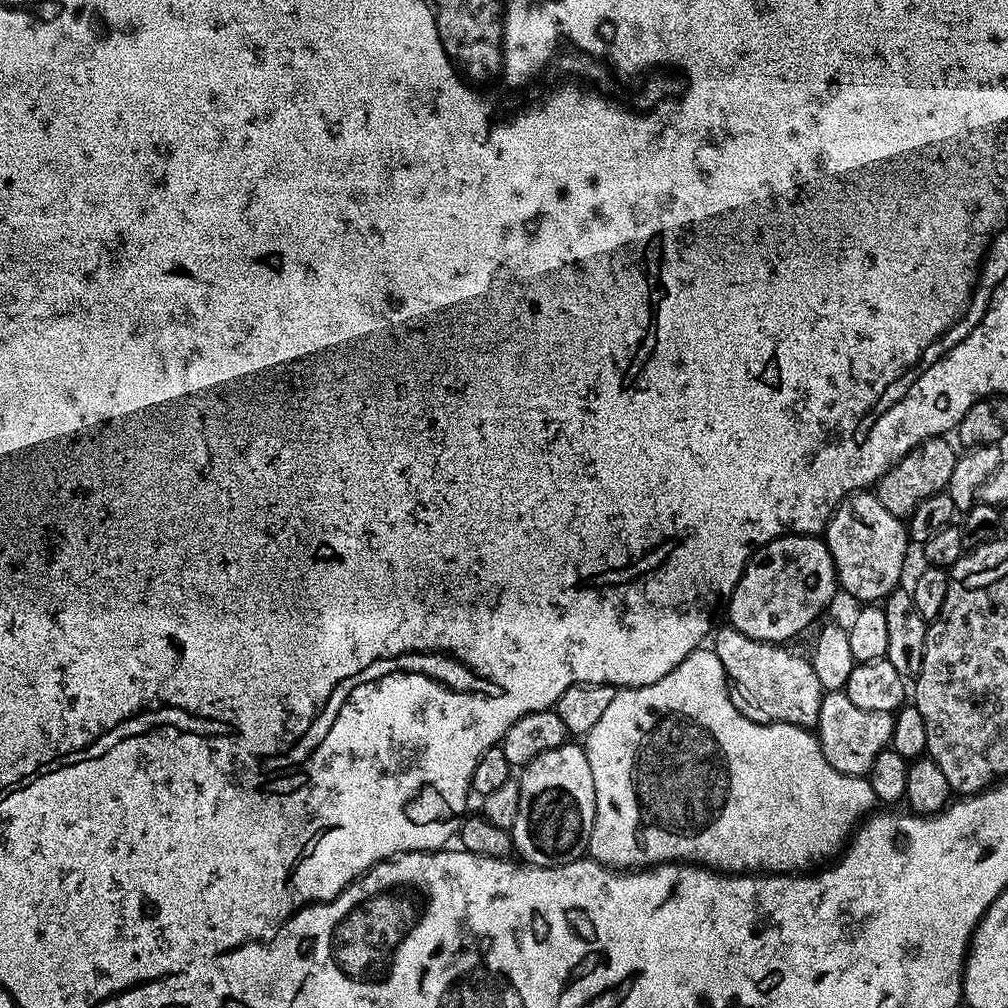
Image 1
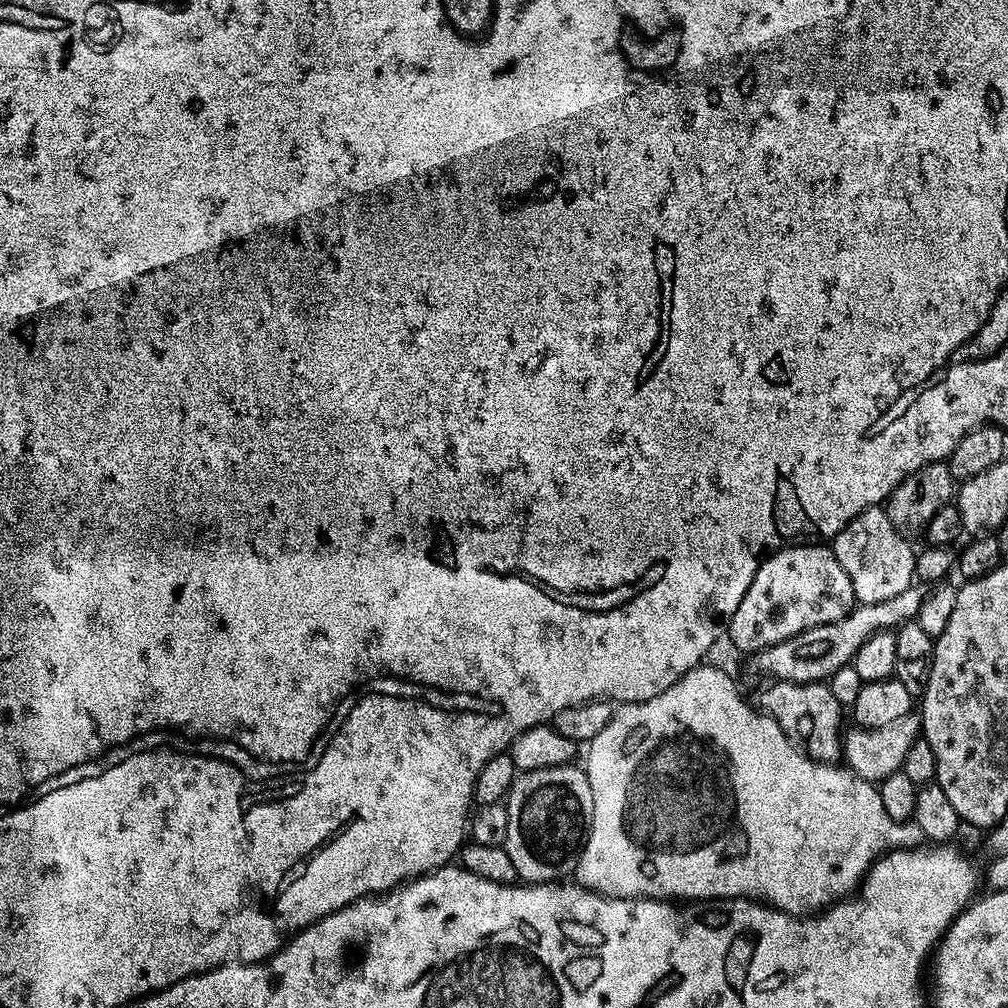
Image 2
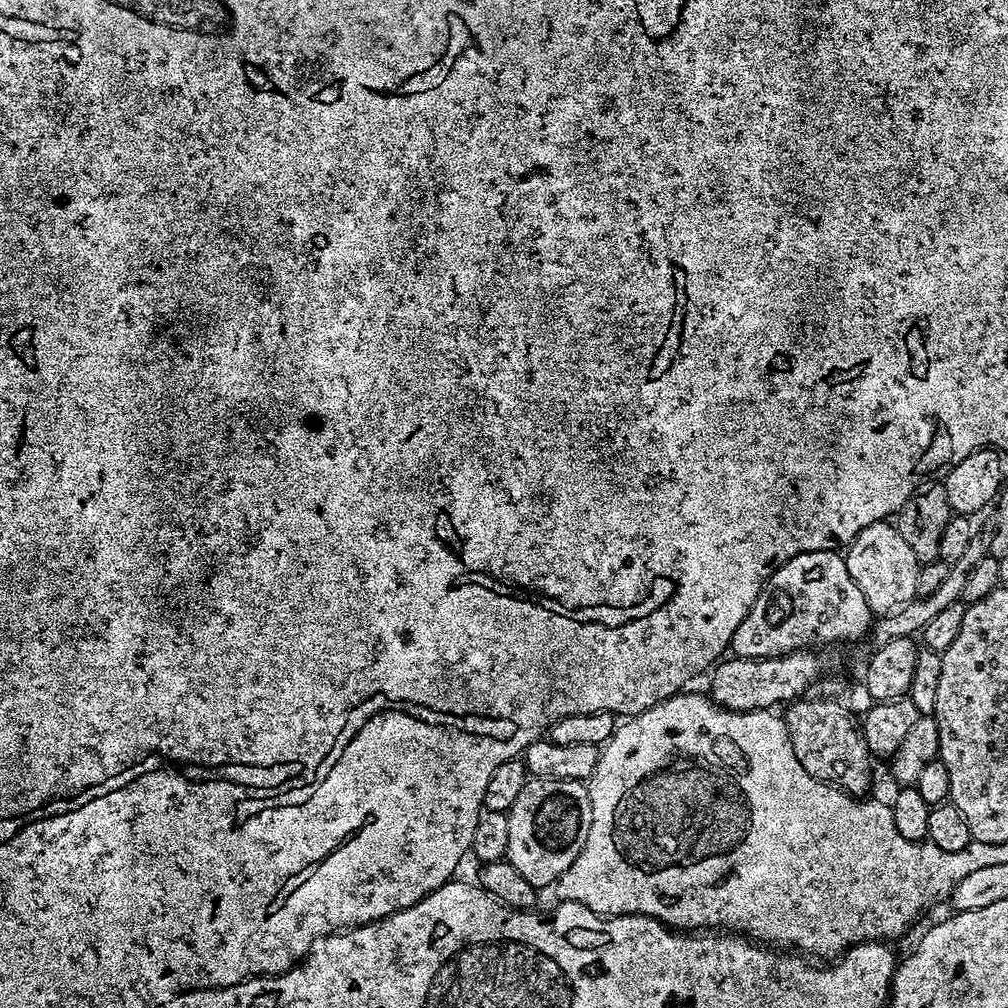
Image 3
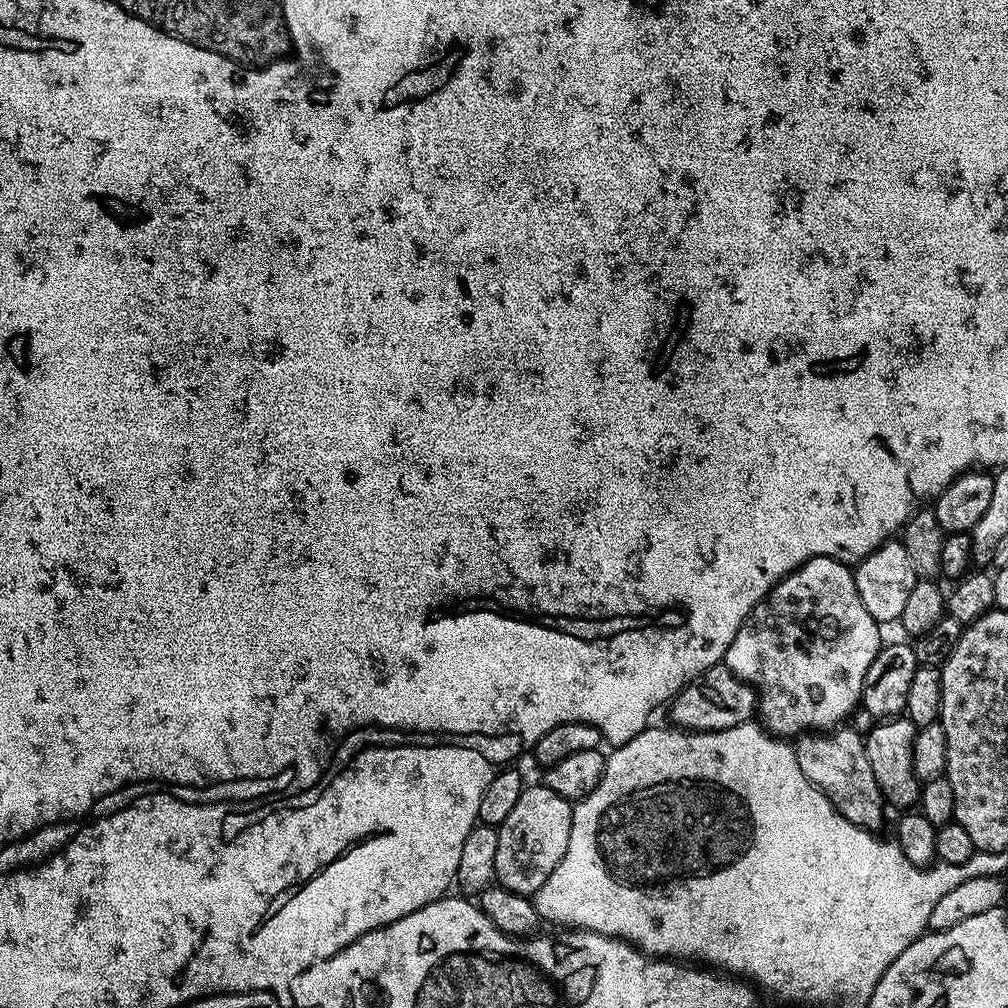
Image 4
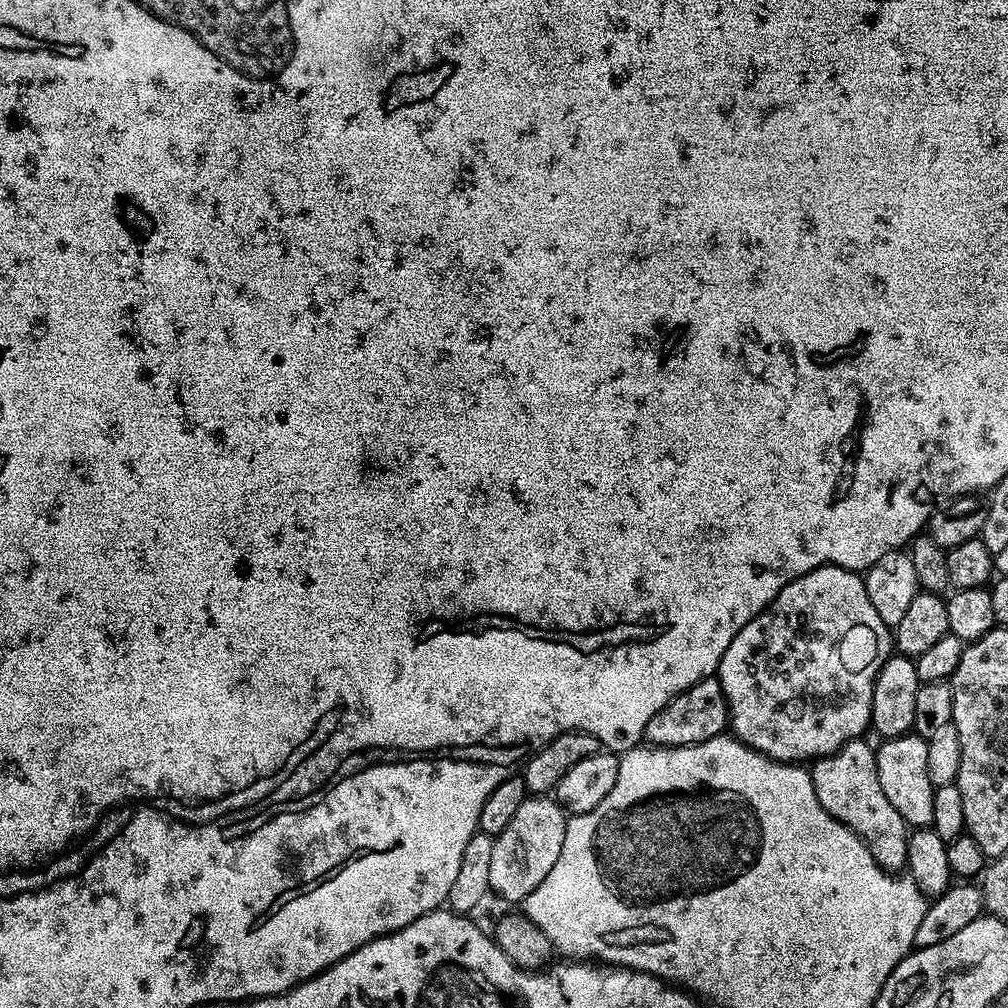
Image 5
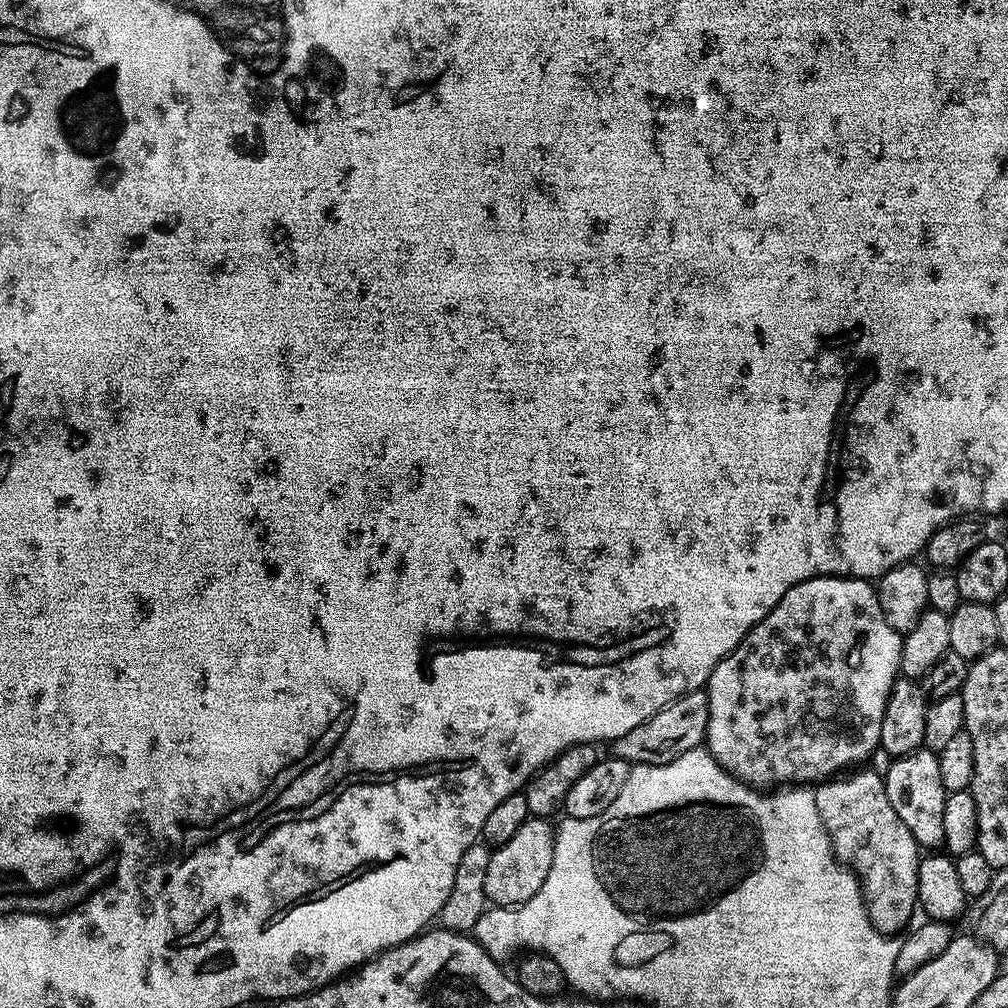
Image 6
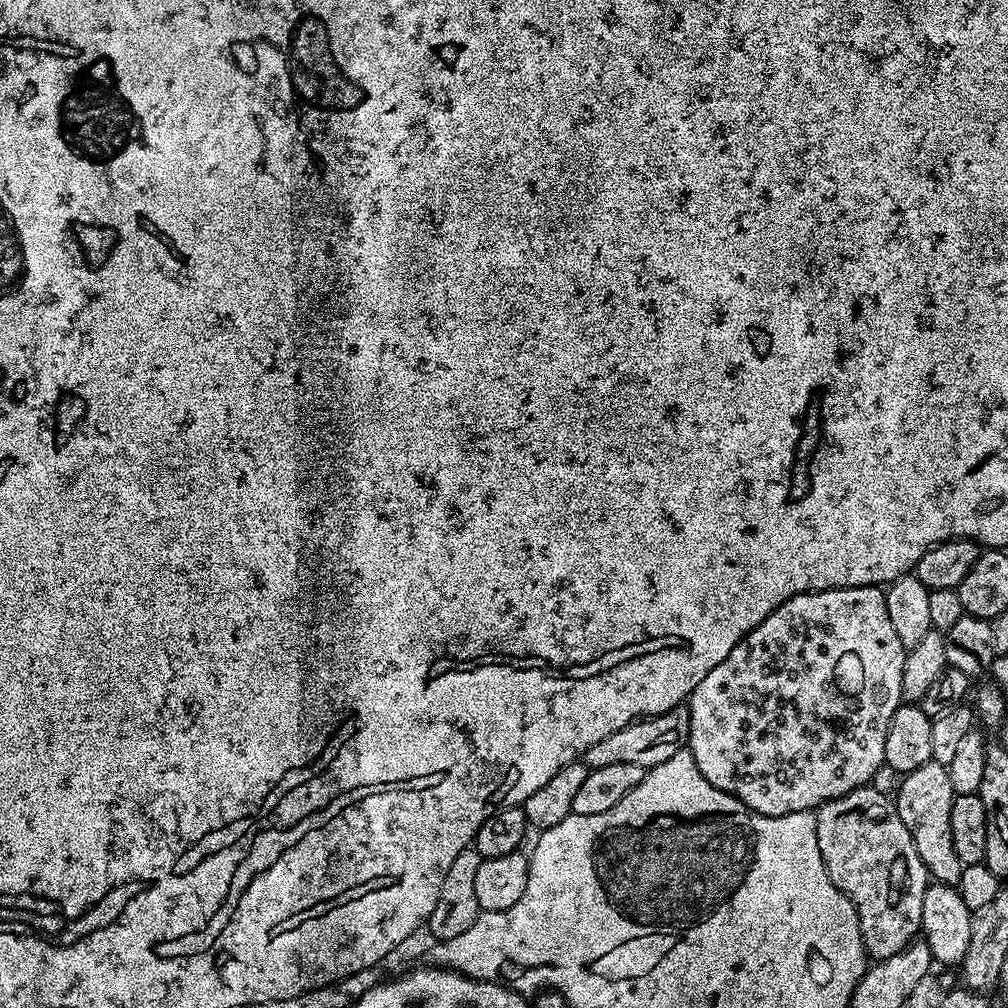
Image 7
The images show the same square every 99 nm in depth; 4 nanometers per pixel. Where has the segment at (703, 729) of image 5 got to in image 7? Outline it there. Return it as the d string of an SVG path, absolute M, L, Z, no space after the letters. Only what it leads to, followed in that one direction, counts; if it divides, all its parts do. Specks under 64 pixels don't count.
M687 707L671 708L657 716L635 720L632 724L622 726L622 730L614 730L614 734L594 742L594 746L584 752L582 763L591 770L602 766L618 766L618 762L630 762L630 766L642 766L647 770L685 751L689 734L690 714Z

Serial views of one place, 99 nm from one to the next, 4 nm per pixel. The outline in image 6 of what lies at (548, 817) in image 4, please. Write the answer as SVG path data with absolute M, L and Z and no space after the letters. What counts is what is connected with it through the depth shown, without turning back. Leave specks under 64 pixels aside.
M529 818L522 822L514 836L505 844L491 849L492 857L486 866L486 894L493 905L501 908L514 908L524 904L546 882L546 874L552 869L554 856L554 828L544 818Z

